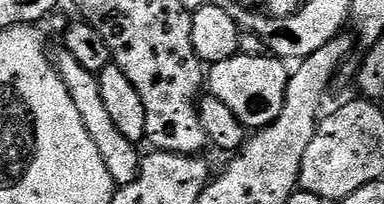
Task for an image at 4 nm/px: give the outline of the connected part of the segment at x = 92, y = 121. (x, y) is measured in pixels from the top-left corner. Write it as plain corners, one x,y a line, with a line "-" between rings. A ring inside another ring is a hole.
65,50
54,53
53,63
59,72
59,77
65,82
65,88
69,90
73,98
73,106
77,106
77,111
81,113
81,122
85,122
85,130
89,130
89,138
93,138
98,152
101,153
101,159
105,162
105,170
109,170
109,178
113,178
116,186
133,182
133,178
137,178
139,173
141,152
135,149
138,148
136,141
125,138
125,134
117,130
117,125
113,122
113,117
101,98
98,75
85,70
85,66
81,66
81,62
77,62
77,58
73,58
73,54

